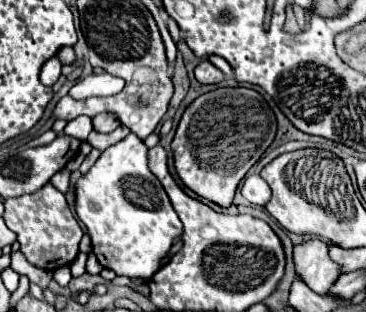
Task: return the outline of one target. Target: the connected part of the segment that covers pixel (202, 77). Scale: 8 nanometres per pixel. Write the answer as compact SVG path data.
M202 61L198 67L196 67L196 79L200 83L206 83L206 85L216 85L224 79L222 71L216 71L216 67L212 67L212 63L208 61Z

